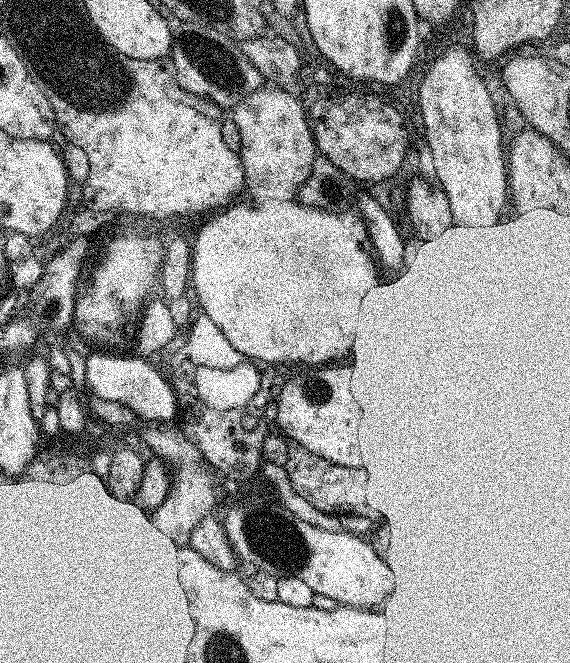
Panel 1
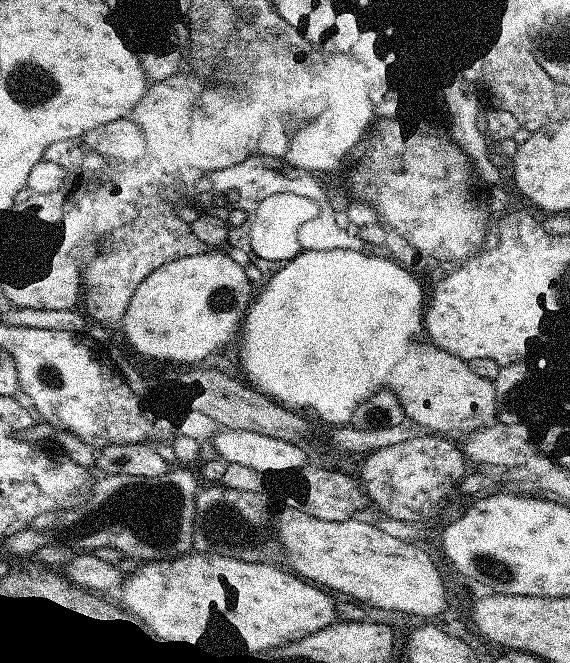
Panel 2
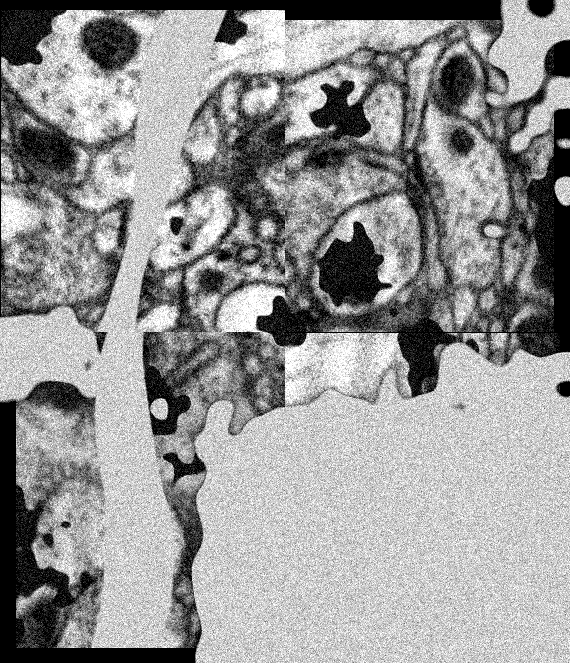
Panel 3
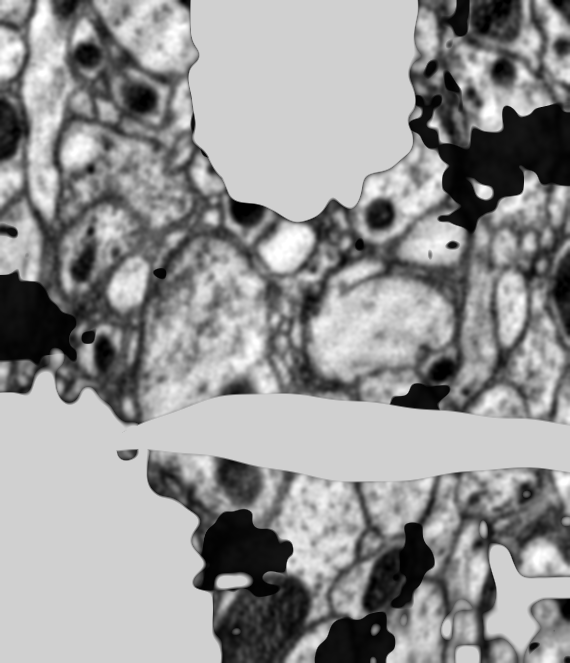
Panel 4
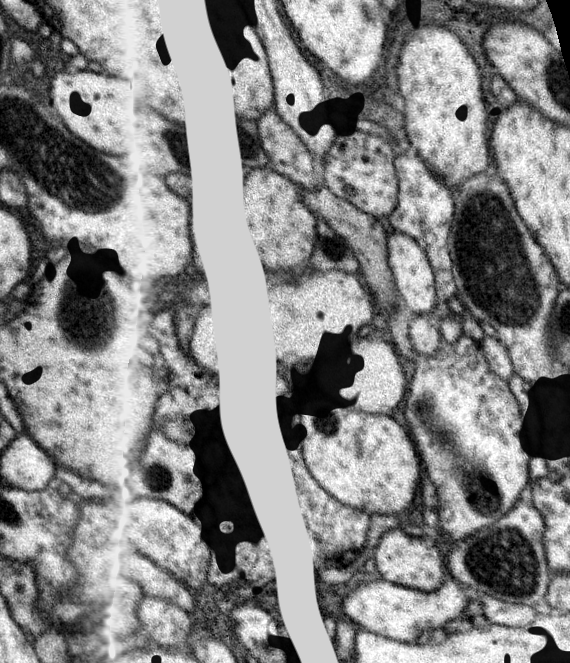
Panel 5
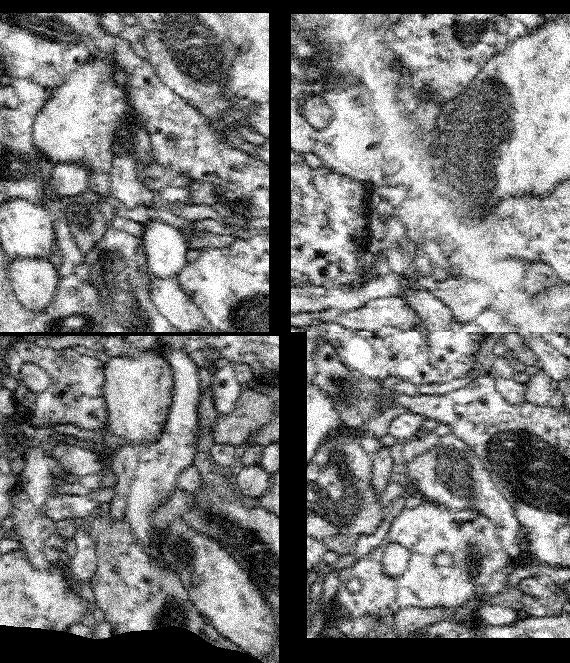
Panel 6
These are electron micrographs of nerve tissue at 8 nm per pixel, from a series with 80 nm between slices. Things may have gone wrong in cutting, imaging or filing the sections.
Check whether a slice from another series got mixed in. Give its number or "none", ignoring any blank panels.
6

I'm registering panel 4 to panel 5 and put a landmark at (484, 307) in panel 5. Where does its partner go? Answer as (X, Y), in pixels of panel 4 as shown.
(568, 264)

